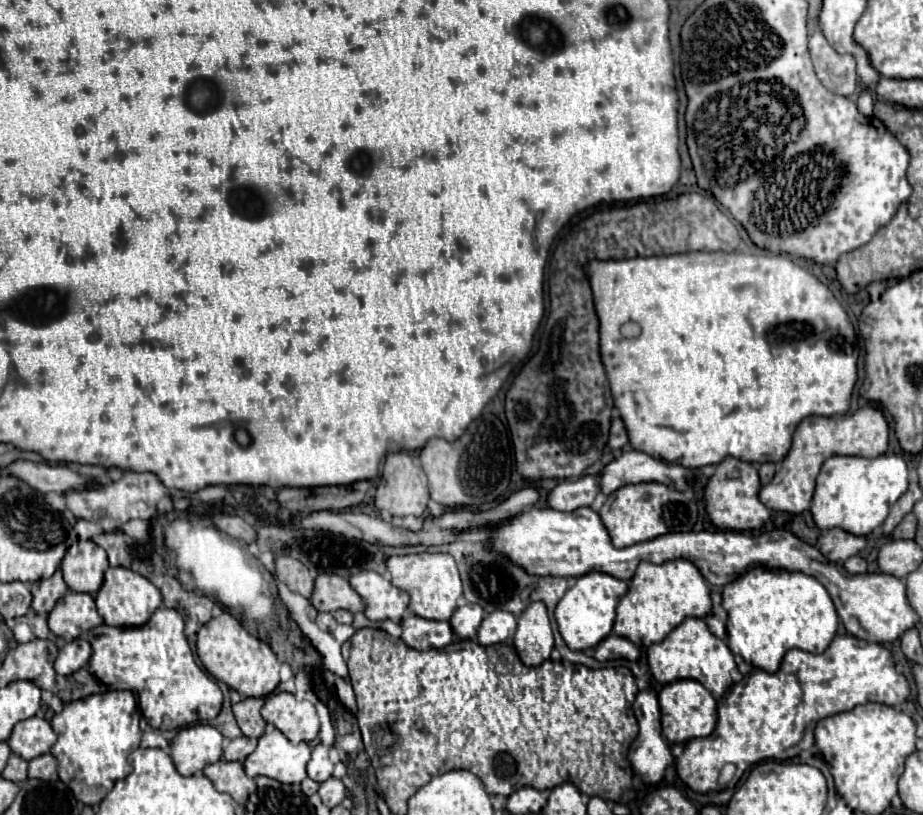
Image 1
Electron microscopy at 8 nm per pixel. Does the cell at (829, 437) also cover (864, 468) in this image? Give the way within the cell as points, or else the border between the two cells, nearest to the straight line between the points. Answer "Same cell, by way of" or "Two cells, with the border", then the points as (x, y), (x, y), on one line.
Two cells, with the border (809, 510), (814, 496), (816, 479), (826, 459), (834, 455), (874, 458), (888, 453)

